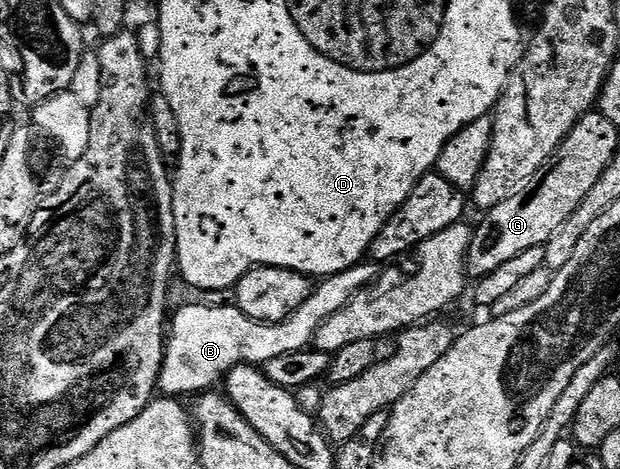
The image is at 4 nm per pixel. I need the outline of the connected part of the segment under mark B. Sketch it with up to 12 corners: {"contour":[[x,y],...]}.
{"contour":[[371,263],[321,279],[276,324],[238,306],[175,313],[159,391],[204,394],[240,364],[305,351],[373,283]]}

